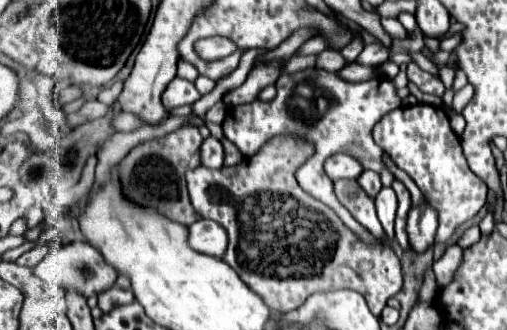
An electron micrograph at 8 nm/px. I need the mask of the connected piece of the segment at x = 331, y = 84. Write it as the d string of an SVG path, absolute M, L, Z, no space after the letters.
M312 67L292 75L282 73L278 77L276 89L278 95L270 103L254 101L242 107L229 107L226 110L222 123L224 136L240 149L240 153L246 159L258 153L258 149L262 149L262 145L274 139L276 135L294 135L298 139L312 143L314 155L302 167L298 167L296 179L304 191L308 191L312 197L332 207L336 213L348 213L348 211L338 203L332 189L332 181L324 173L324 161L330 155L348 153L358 161L366 163L368 169L378 171L382 175L384 187L392 185L394 177L382 165L382 149L372 139L374 123L378 123L378 119L382 119L386 113L400 107L400 99L396 97L392 81L382 77L364 83L348 83L340 79L336 73Z

